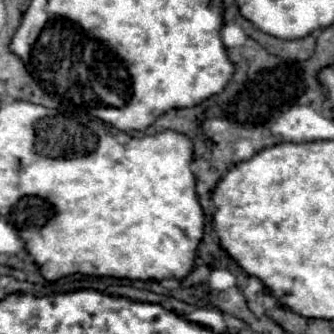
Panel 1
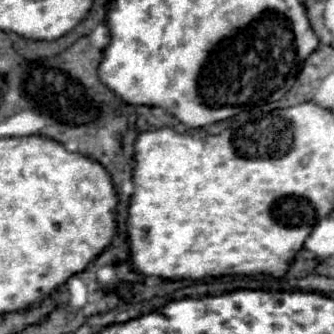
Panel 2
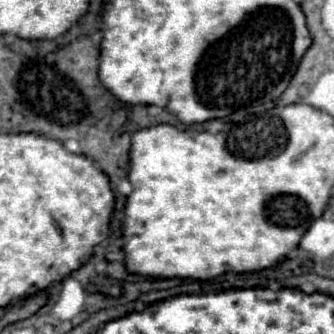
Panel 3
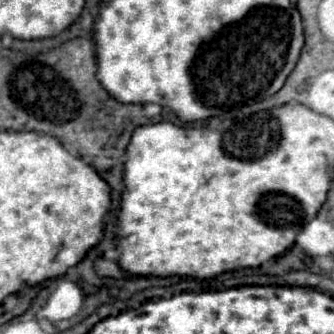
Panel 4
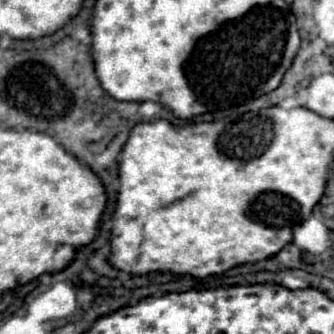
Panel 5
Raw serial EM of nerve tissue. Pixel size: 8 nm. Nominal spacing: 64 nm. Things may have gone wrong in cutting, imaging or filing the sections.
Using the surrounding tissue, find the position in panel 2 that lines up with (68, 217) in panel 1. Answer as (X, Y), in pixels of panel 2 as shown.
(265, 217)

